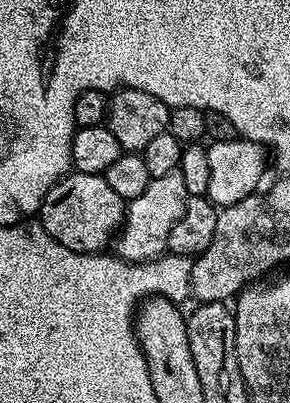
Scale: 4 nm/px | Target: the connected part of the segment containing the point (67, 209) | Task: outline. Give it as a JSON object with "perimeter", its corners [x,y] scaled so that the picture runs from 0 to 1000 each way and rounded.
{"perimeter":[[[259,422],[210,437],[138,506],[131,546],[172,583],[238,620],[345,630],[397,598],[428,551],[434,501],[393,481],[355,432],[328,437]]]}

